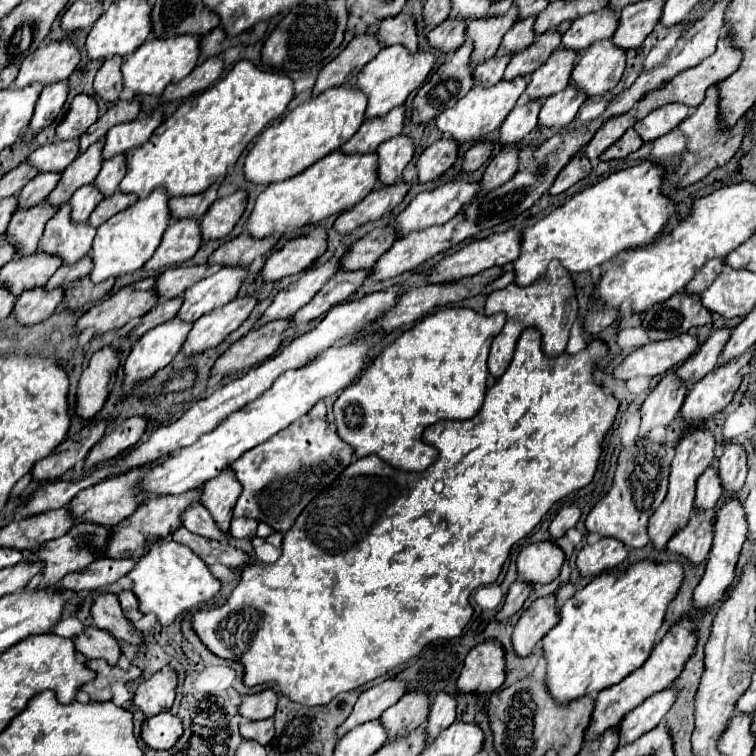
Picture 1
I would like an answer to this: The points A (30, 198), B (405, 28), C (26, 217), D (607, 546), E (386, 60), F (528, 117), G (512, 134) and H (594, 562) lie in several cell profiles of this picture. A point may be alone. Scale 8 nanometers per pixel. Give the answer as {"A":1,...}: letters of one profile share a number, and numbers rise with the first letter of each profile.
{"A":1,"B":2,"C":3,"D":4,"E":5,"F":6,"G":6,"H":4}

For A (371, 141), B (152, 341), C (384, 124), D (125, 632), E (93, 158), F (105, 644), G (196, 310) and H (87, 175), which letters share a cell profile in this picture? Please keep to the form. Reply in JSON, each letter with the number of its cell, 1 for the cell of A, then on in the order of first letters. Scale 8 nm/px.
{"A":1,"B":2,"C":1,"D":3,"E":4,"F":5,"G":6,"H":4}

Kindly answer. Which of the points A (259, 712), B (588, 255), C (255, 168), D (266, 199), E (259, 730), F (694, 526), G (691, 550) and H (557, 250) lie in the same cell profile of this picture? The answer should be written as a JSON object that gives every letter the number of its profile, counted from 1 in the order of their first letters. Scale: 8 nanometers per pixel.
{"A":1,"B":2,"C":3,"D":4,"E":5,"F":6,"G":6,"H":2}

